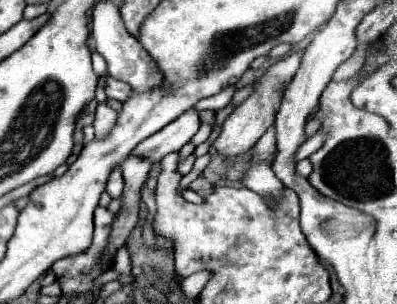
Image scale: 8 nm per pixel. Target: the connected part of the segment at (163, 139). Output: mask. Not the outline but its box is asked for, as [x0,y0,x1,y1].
[132,108,200,162]

